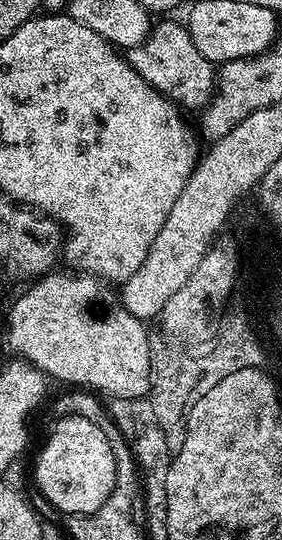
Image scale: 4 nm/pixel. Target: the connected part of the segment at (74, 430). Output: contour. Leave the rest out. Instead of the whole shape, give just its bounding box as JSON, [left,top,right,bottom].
[35,415,115,515]

